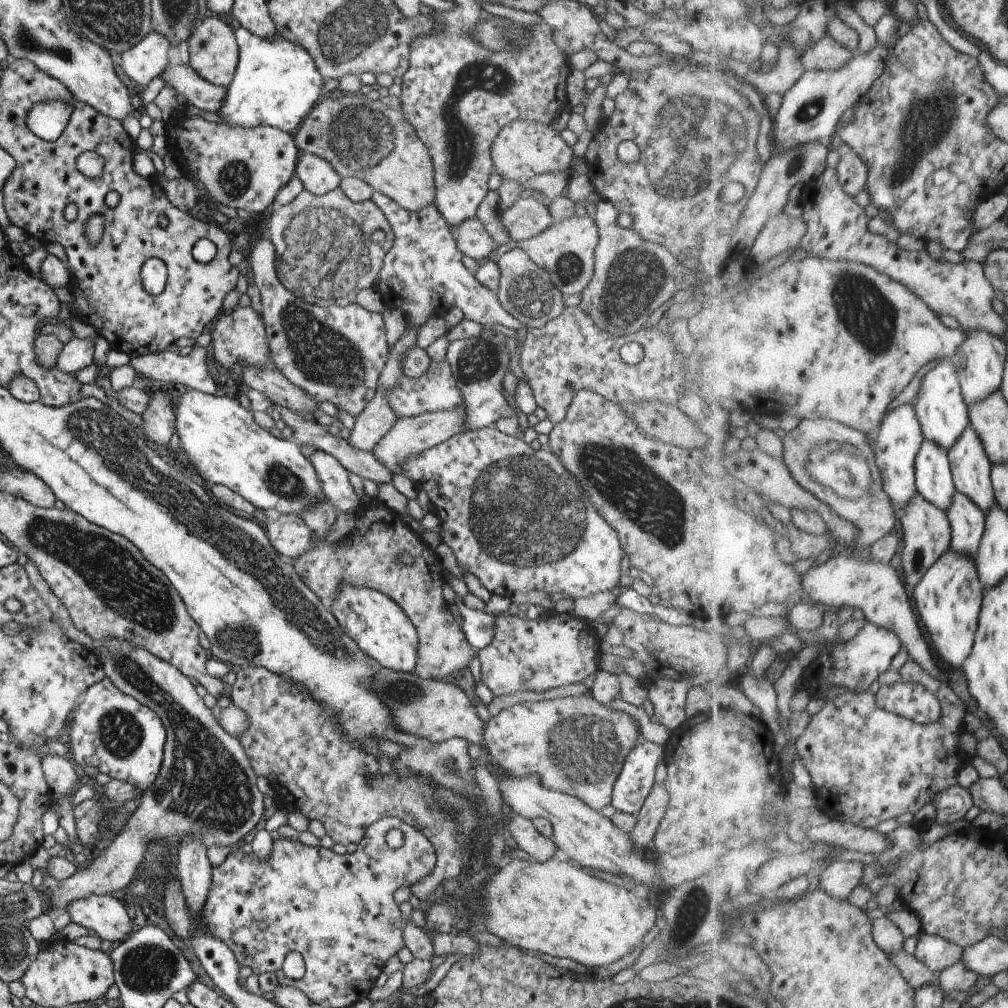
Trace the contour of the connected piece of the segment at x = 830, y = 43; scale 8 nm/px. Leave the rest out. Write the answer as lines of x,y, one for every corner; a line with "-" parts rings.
827,33
819,42
811,44
803,54
800,55
805,68
813,70
841,70
845,68
851,60
853,54
849,48
845,48

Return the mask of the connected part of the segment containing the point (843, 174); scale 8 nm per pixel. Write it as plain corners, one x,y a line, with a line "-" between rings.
852,149
840,156
837,169
845,192
852,197
857,196
863,188
868,186
869,167
865,164
864,159

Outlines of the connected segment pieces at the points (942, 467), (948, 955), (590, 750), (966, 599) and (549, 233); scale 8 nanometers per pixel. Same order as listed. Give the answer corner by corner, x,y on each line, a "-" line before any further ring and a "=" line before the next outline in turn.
924,440
916,458
916,485
931,504
947,513
958,491
947,448
933,440
=
920,930
913,955
937,974
963,960
965,947
959,946
941,935
930,935
=
580,695
557,696
557,699
552,700
513,704
484,723
482,740
493,762
507,776
538,776
543,788
574,796
593,810
599,811
610,804
612,784
627,753
640,740
640,735
639,728
631,716
599,704
590,695
=
952,547
945,552
925,574
921,583
914,587
914,600
920,619
931,640
935,654
944,664
963,668
965,660
973,650
973,642
979,630
979,616
983,606
983,582
971,556
959,554
=
570,216
567,220
553,221
549,228
529,240
517,241
517,246
533,263
549,274
550,282
561,292
563,298
580,294
587,286
593,272
593,252
598,234
595,221
589,216

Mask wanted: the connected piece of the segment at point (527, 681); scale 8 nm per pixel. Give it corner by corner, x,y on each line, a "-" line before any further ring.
551,612
547,618
519,619
495,613
494,635
487,646
476,650
480,680
492,696
514,692
542,692
562,685
581,683
598,669
599,643
588,622
577,616

